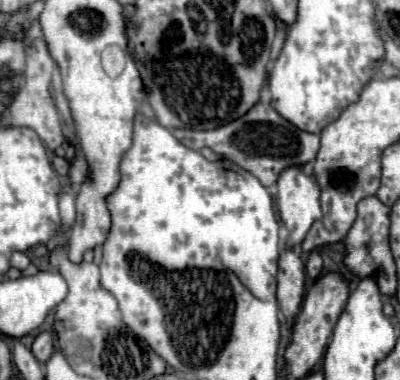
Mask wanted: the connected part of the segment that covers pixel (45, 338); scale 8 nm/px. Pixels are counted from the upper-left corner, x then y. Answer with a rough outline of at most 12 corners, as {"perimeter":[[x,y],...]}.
{"perimeter":[[48,331],[34,339],[30,351],[46,363],[54,351],[54,335]]}

